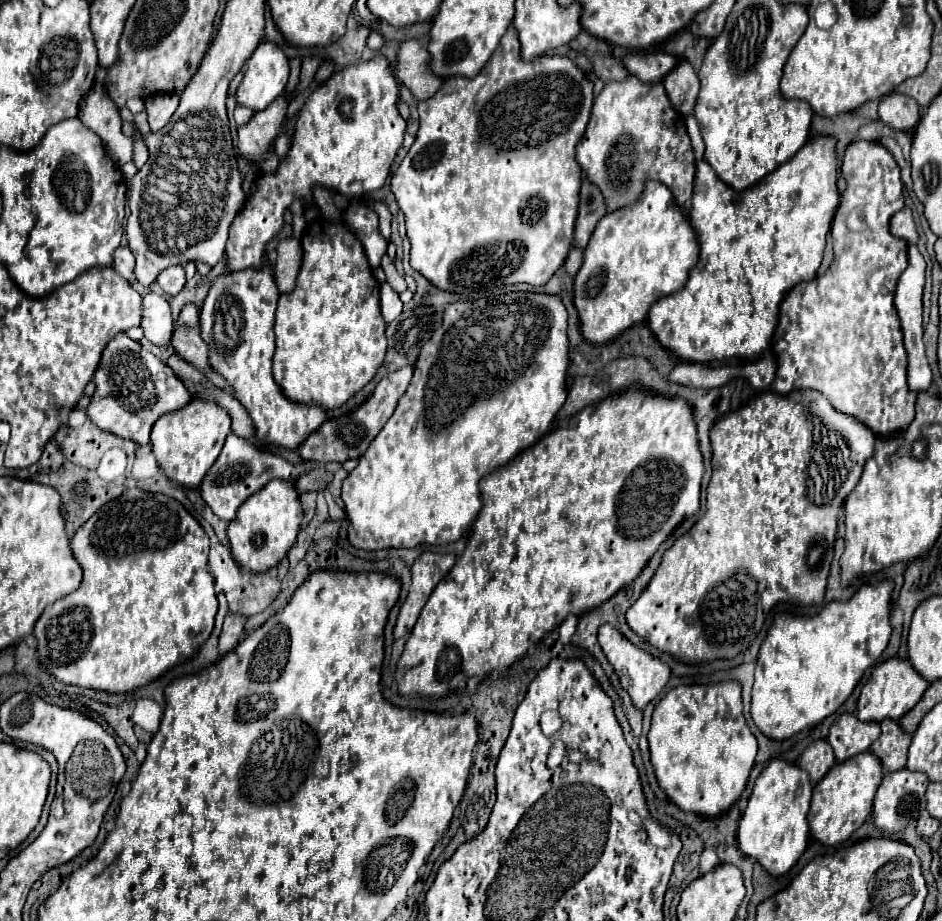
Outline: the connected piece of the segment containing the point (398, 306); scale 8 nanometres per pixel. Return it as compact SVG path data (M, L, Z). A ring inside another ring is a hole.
M382 283L380 303L382 303L382 315L384 315L386 323L392 323L392 321L402 313L402 301L400 301L400 297L392 291L392 287L390 287L388 283Z

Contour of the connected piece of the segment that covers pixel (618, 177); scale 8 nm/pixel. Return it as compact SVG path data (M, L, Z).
M628 75L624 81L606 83L594 99L586 133L576 147L576 161L590 181L602 189L608 211L632 205L648 179L664 183L680 207L692 197L694 153L684 117L674 111L660 81L642 83Z

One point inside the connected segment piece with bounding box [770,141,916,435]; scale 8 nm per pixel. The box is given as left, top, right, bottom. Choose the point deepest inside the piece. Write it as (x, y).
(839, 334)

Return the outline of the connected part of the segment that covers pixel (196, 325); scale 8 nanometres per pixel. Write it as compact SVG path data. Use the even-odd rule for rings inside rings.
M188 303L182 307L180 317L174 321L174 331L170 337L170 347L174 353L184 359L188 365L196 367L200 373L206 375L208 381L212 381L218 389L226 391L230 397L234 397L234 391L230 391L230 385L222 375L218 375L210 363L208 363L208 351L204 339L200 337L200 309L194 303Z

